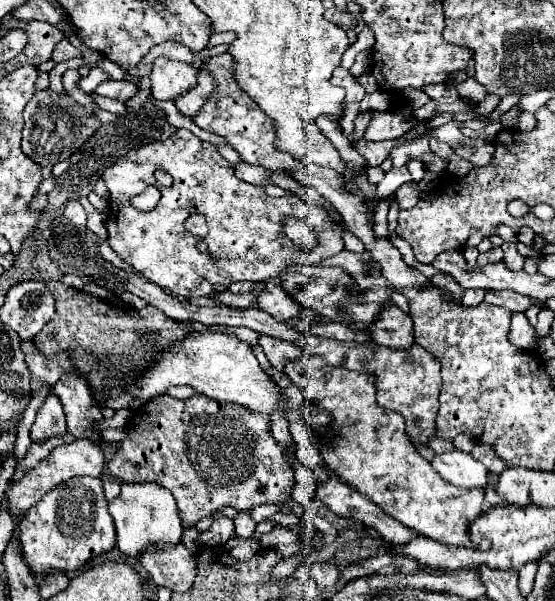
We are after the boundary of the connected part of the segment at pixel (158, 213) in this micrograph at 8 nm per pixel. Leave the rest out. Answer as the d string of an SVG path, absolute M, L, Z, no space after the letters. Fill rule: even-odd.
M177 130L175 136L165 142L153 142L127 152L109 166L101 178L109 188L111 200L111 212L105 222L109 246L137 274L181 298L213 296L227 290L237 280L265 282L279 276L287 266L319 265L345 248L341 238L343 230L331 226L327 208L313 206L299 196L267 196L261 186L239 180L235 166L219 154L217 146L199 140L187 130ZM157 168L173 176L169 188L155 182L153 172ZM147 186L157 186L161 200L151 212L141 212L131 204L131 198L141 194ZM193 214L207 218L207 236L201 238L185 230L185 220ZM283 218L299 218L315 230L319 246L313 254L293 246L287 234L283 234ZM201 240L207 242L207 252L197 250Z

